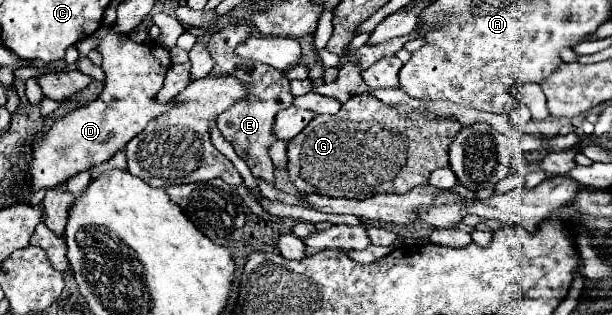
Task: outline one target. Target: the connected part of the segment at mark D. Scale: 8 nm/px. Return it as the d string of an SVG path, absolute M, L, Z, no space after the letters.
M105 24L95 32L95 38L99 40L97 50L103 56L101 68L107 74L105 88L95 102L57 120L49 134L33 148L33 160L29 164L33 188L55 188L77 172L109 160L117 150L123 150L153 116L171 108L171 104L155 100L171 66L171 56L165 48L155 42L137 44Z

